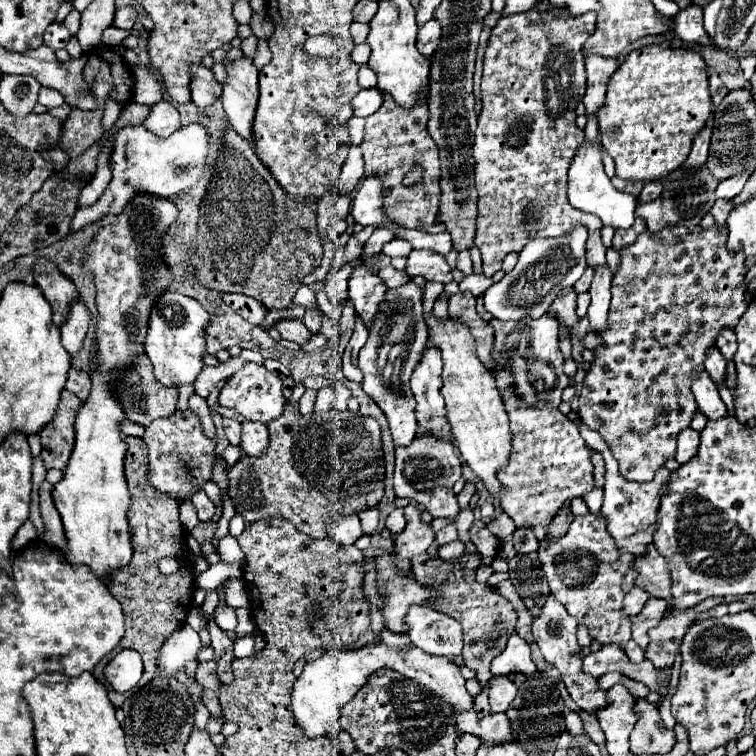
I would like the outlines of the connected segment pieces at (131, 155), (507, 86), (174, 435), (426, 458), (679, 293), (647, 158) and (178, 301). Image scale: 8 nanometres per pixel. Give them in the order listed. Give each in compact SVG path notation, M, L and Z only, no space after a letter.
M187 124L179 128L169 138L159 138L153 132L149 132L143 126L127 126L117 132L115 138L115 150L111 156L111 170L113 178L103 192L103 196L87 208L79 208L73 222L71 232L85 228L87 224L93 224L101 220L105 214L119 214L123 206L135 196L135 192L151 192L157 196L173 196L179 194L191 184L197 184L203 176L203 168L209 154L209 130L203 124Z
M549 8L547 12L523 12L523 16L505 16L497 22L497 26L491 32L487 50L485 50L485 62L483 62L483 80L481 80L481 102L483 102L483 110L479 114L479 124L475 130L475 142L473 142L473 158L475 158L475 188L479 192L479 216L477 216L477 236L475 236L475 246L481 250L483 256L483 274L485 276L493 276L495 272L501 270L501 262L509 252L519 252L523 248L523 244L527 244L527 240L533 238L555 238L561 236L563 232L569 232L571 226L575 224L583 224L589 230L589 238L587 238L587 262L589 266L603 266L605 264L605 246L601 242L601 220L597 216L585 214L581 210L575 210L569 200L567 200L567 170L571 166L571 160L575 158L579 146L583 144L583 130L575 124L575 108L581 104L583 92L585 92L585 56L581 52L583 42L593 34L595 30L595 12L587 12L575 18L563 16L561 12L555 12L555 8Z
M191 410L175 412L169 418L151 422L145 428L143 442L149 450L149 480L155 488L159 488L159 492L181 500L183 496L191 496L195 488L201 488L211 478L216 442L203 434L199 428L199 418Z
M415 436L415 440L407 448L395 448L395 472L393 472L393 488L397 496L411 498L417 504L425 506L425 510L433 518L447 518L455 524L459 506L455 504L453 484L461 478L461 460L455 454L455 448L449 440L423 440L423 436Z
M675 226L675 228L667 228L667 232L663 232L663 236L659 236L659 240L655 240L655 236L651 236L647 230L643 234L637 236L635 244L623 248L621 252L621 264L617 274L613 276L613 300L611 300L611 308L609 308L609 318L607 318L607 332L603 332L603 346L595 350L595 362L591 364L585 382L583 382L583 390L579 396L579 416L581 420L595 432L601 434L601 438L607 442L609 450L613 452L615 460L619 462L619 472L623 478L627 480L635 480L635 482L647 482L653 478L655 470L659 466L665 464L665 460L675 456L675 440L679 434L679 428L687 428L691 424L691 416L697 410L693 392L691 392L691 380L693 380L693 372L695 368L701 368L703 364L703 352L707 350L707 344L715 344L715 336L721 332L721 328L727 326L735 326L739 322L739 318L743 316L743 312L747 310L747 302L745 302L745 286L743 286L743 276L747 274L745 268L745 260L743 256L731 256L731 252L727 252L725 248L727 242L727 230L717 230L717 228L685 228L685 226Z
M651 44L641 50L633 50L623 60L607 84L605 104L597 114L601 144L613 158L619 178L653 182L665 178L675 168L679 168L679 164L683 164L695 136L703 130L703 124L707 124L713 110L707 78L705 60L691 50Z
M165 292L157 308L153 308L151 318L149 318L149 332L145 340L145 354L151 360L155 368L155 378L163 386L185 386L185 384L195 384L197 374L205 368L203 356L207 352L205 346L205 328L209 326L211 318L207 310L193 298L175 294L175 292Z

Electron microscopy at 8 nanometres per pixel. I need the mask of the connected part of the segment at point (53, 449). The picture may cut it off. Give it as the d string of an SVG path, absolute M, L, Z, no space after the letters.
M69 390L61 392L59 408L53 420L41 432L41 444L43 444L41 458L47 468L59 468L59 470L65 468L71 456L71 448L75 444L73 422L75 422L75 412L79 410L79 404L81 400L73 392Z

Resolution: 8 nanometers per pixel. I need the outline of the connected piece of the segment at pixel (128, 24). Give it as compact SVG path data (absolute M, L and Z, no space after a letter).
M125 6L125 8L119 8L119 10L115 12L113 26L123 28L123 30L131 30L131 28L133 28L133 24L137 22L137 16L139 16L139 12L137 12L137 8L135 8L135 6Z

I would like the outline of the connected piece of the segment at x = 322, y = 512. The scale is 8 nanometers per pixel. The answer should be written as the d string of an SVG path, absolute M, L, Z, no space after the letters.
M287 404L283 416L295 416L287 420L271 420L269 428L269 448L263 456L243 456L235 466L229 468L229 498L235 506L235 512L245 518L245 524L253 524L259 520L267 520L273 516L281 516L291 520L293 526L307 534L309 538L325 538L327 528L335 518L355 516L361 510L369 508L365 504L367 494L371 492L371 484L381 484L383 498L383 478L385 478L385 462L381 452L381 432L375 418L353 414L353 412L325 412L311 414L309 418L301 418L299 410Z

